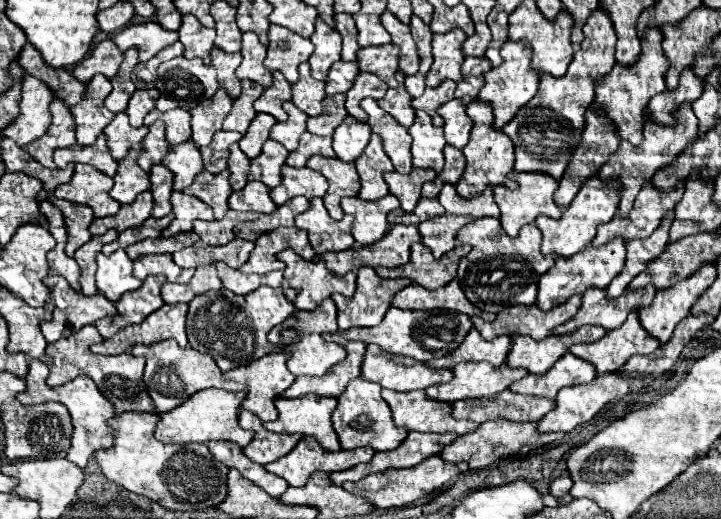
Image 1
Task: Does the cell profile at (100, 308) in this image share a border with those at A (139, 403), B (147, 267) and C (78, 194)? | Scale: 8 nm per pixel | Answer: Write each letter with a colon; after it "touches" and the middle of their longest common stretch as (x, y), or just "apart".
A: touches (72, 334)
B: apart
C: apart

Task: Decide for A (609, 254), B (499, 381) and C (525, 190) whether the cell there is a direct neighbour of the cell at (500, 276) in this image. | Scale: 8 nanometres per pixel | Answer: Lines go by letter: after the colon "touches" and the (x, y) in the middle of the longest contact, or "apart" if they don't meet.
A: touches (538, 284)
B: apart
C: touches (504, 230)

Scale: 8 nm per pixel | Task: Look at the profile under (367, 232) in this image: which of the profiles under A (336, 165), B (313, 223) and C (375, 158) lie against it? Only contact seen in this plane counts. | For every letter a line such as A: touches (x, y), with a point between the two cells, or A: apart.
A: touches (340, 202)
B: touches (351, 227)
C: touches (372, 200)

